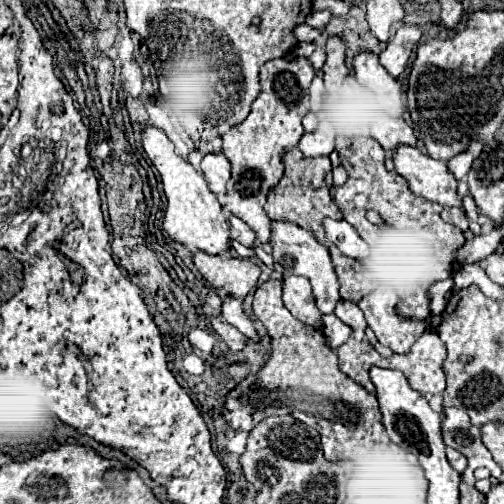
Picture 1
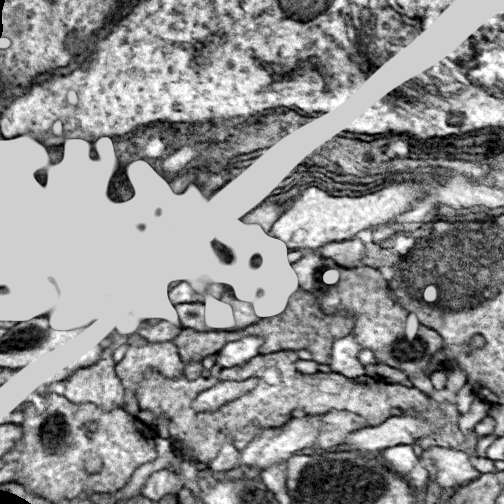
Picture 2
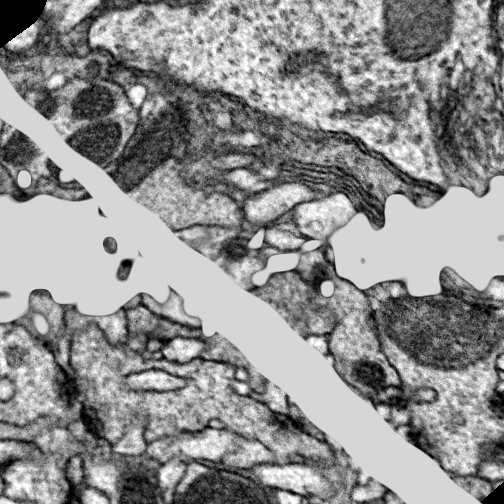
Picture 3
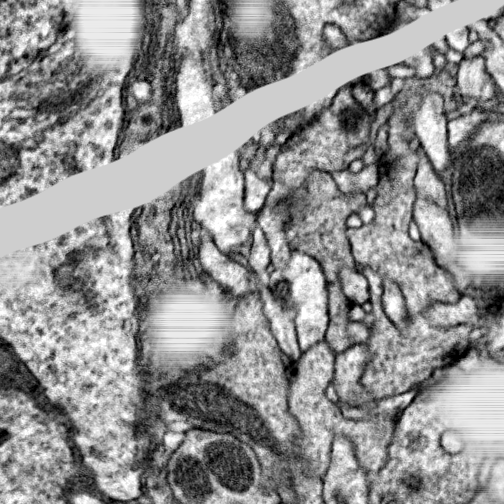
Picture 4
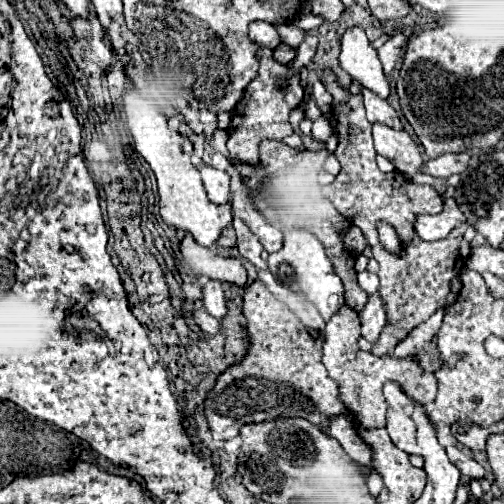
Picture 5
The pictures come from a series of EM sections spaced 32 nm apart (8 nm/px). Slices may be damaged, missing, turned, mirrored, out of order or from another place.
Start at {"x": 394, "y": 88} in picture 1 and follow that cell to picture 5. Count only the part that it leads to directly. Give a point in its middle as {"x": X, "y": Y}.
{"x": 358, "y": 57}

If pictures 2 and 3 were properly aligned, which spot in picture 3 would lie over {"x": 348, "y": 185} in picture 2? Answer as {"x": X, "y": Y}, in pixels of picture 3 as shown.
{"x": 372, "y": 209}

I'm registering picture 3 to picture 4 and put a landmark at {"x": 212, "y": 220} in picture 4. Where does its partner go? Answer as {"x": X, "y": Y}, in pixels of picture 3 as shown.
{"x": 332, "y": 208}

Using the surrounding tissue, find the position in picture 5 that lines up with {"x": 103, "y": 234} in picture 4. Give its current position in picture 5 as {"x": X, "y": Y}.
{"x": 88, "y": 275}

